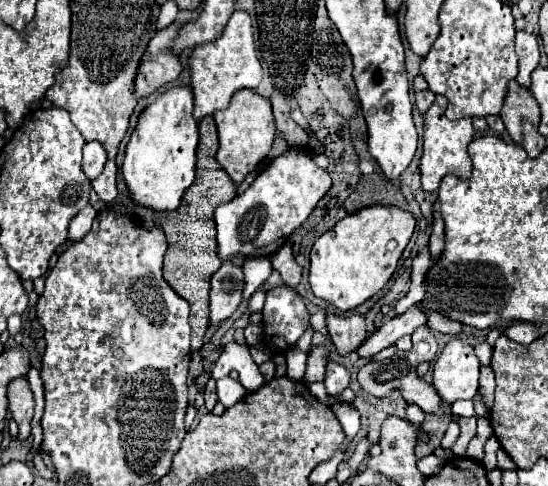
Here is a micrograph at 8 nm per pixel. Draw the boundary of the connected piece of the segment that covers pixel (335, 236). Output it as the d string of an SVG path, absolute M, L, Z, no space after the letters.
M366 206L322 234L310 252L310 288L340 310L352 310L384 288L414 232L414 216L398 206Z

